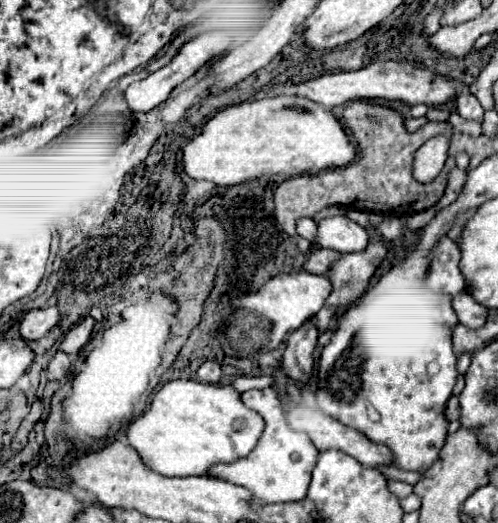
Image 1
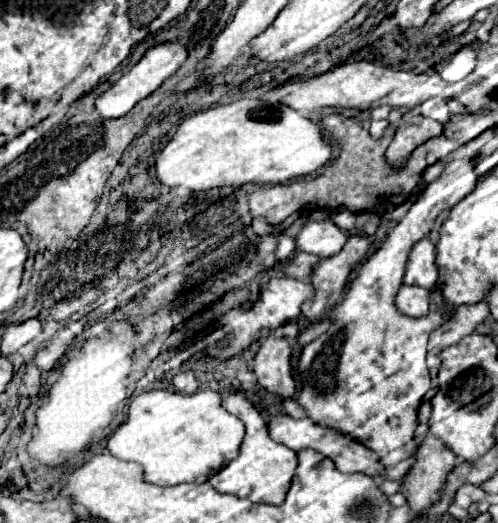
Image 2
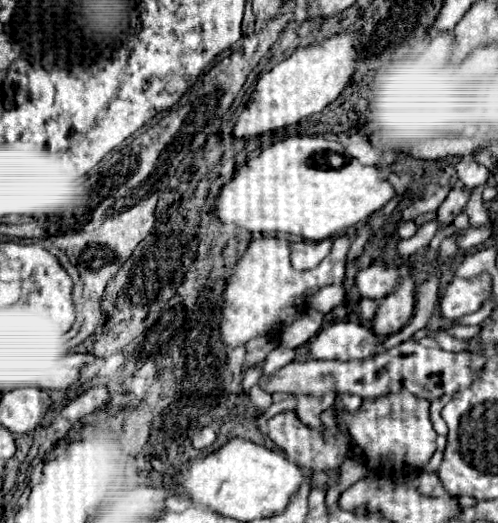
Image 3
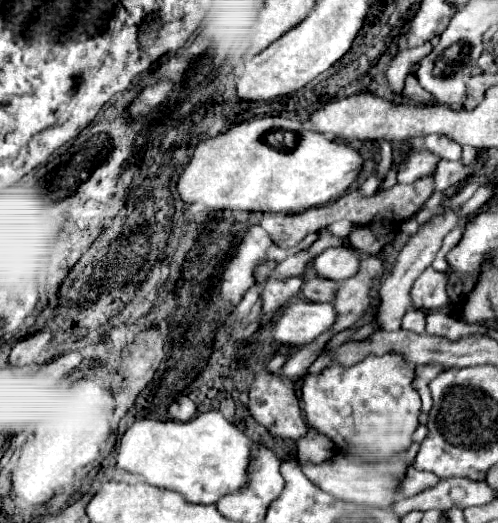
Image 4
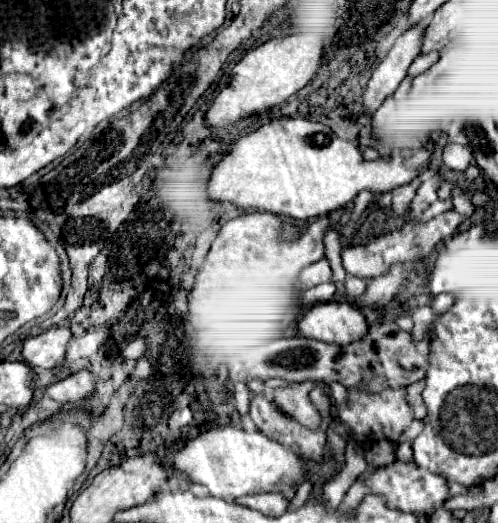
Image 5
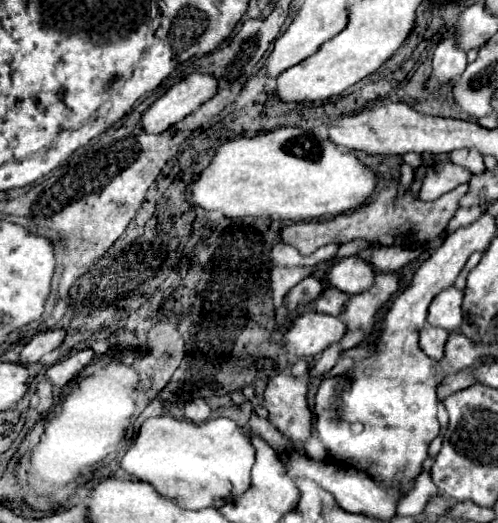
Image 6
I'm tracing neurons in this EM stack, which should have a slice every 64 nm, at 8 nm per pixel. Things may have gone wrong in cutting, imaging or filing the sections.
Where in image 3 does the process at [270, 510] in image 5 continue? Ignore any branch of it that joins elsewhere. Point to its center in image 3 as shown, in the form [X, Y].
[293, 521]

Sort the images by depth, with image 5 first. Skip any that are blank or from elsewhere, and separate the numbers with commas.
5, 3, 4, 6, 2, 1

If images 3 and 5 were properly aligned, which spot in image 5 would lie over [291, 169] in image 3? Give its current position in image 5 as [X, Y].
[272, 148]

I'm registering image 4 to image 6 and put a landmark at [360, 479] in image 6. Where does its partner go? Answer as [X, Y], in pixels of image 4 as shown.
[348, 466]

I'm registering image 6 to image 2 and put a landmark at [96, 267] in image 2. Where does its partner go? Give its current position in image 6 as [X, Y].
[117, 285]

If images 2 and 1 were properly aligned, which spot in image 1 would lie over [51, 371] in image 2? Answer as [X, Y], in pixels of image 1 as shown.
[77, 358]

